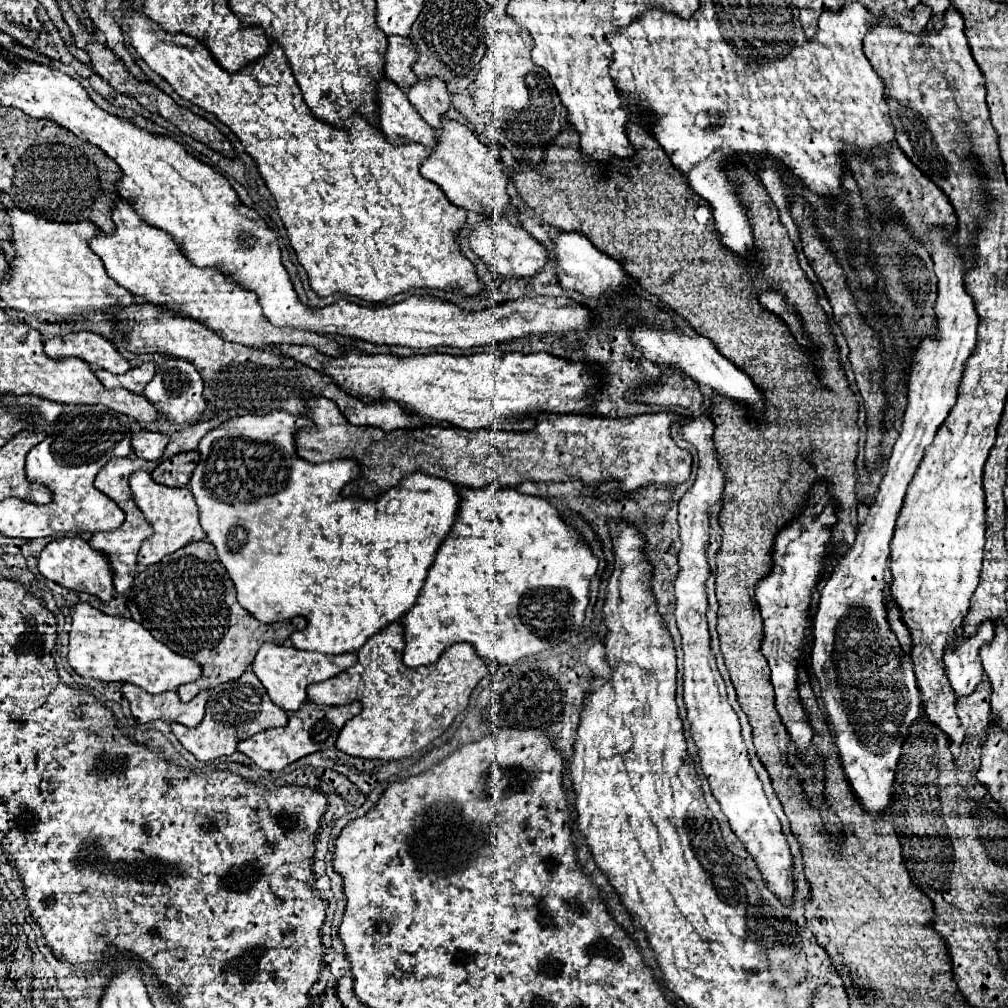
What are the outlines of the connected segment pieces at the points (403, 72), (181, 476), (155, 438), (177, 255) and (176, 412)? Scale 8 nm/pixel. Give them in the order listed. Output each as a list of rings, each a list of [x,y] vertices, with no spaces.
[[[389,36],[389,46],[387,46],[387,54],[385,54],[385,76],[389,80],[393,80],[397,86],[409,88],[411,84],[415,84],[415,78],[417,78],[411,72],[413,62],[415,62],[415,44],[403,36]]]
[[[181,452],[163,460],[153,472],[153,480],[165,486],[187,486],[199,464],[199,452]]]
[[[135,430],[131,434],[131,446],[135,456],[143,460],[159,460],[165,452],[165,446],[169,444],[169,436],[161,432],[149,432],[149,430]]]
[[[119,200],[115,204],[113,222],[117,226],[115,232],[95,236],[89,246],[103,260],[107,274],[143,302],[151,302],[165,310],[199,320],[221,338],[239,342],[247,348],[267,350],[281,344],[303,344],[313,346],[327,356],[343,356],[341,344],[329,336],[311,334],[295,328],[275,328],[263,316],[253,292],[239,288],[221,272],[193,266],[173,244],[171,234],[145,224],[131,208],[131,204],[127,204],[127,200]]]
[[[169,358],[161,368],[157,368],[155,378],[147,384],[145,392],[149,402],[155,404],[155,408],[167,416],[171,422],[193,422],[201,418],[205,410],[205,398],[203,398],[203,380],[195,366],[189,360],[183,358]]]

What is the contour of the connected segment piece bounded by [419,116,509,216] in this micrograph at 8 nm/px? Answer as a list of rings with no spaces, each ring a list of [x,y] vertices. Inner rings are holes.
[[[443,116],[441,122],[441,136],[437,138],[437,144],[433,146],[429,158],[421,164],[419,172],[439,184],[439,188],[445,192],[445,196],[455,204],[465,210],[477,212],[477,214],[489,214],[489,216],[505,216],[509,214],[507,204],[509,204],[509,194],[507,194],[507,182],[509,178],[505,176],[501,168],[501,160],[493,156],[491,148],[487,148],[475,132],[459,124],[447,116]]]

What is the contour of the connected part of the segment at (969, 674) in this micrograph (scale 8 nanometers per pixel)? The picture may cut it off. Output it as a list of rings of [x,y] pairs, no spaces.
[[[985,620],[979,624],[977,632],[973,636],[965,636],[959,630],[959,642],[957,646],[949,646],[943,656],[947,676],[951,682],[951,688],[955,690],[957,696],[971,694],[975,686],[983,678],[983,666],[981,666],[981,656],[979,650],[983,644],[989,644],[993,640],[995,626],[991,620]]]

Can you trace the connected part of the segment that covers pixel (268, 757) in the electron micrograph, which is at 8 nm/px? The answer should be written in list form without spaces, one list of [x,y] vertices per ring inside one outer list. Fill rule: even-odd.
[[[305,702],[297,712],[293,712],[289,716],[287,726],[269,728],[247,740],[241,740],[239,752],[249,756],[263,770],[269,770],[269,772],[283,770],[287,764],[295,762],[307,754],[333,748],[345,722],[351,720],[353,716],[357,716],[361,712],[361,708],[363,708],[361,702],[351,702],[351,704],[343,704],[343,706],[319,706],[315,702]]]

